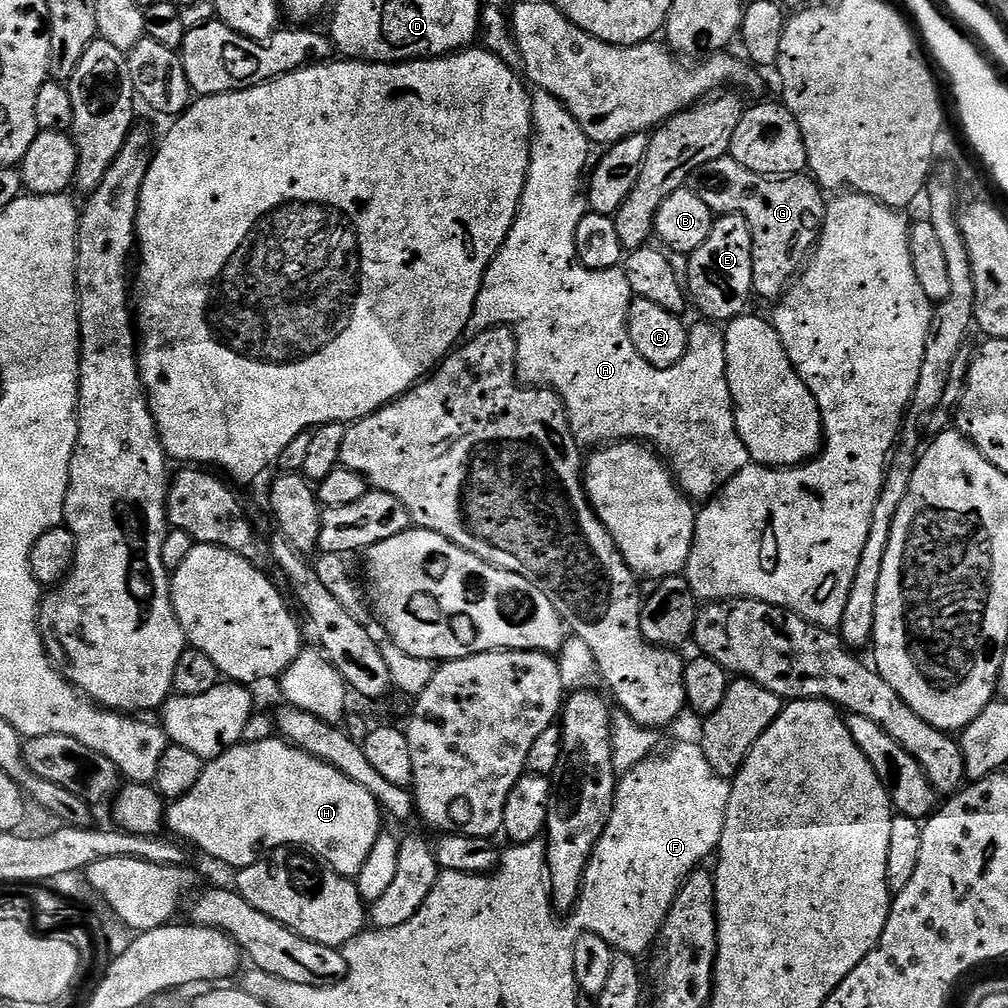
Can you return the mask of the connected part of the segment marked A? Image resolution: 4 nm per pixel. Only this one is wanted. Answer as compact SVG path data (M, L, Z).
M539 90L533 91L531 97L532 145L530 146L530 170L526 174L526 186L522 190L522 198L518 206L518 214L514 218L514 226L482 278L482 286L478 290L478 298L474 302L472 321L468 323L468 332L475 334L484 332L488 328L510 326L512 331L516 333L516 379L525 386L550 388L559 394L564 403L564 408L568 412L568 421L577 444L581 446L587 446L587 444L607 446L618 444L621 440L647 442L658 453L659 459L670 469L671 475L680 485L680 489L684 491L685 496L693 502L707 502L750 464L746 446L742 444L742 440L738 436L738 430L735 428L735 414L732 407L730 386L727 385L724 332L712 322L700 322L704 324L696 325L693 323L688 329L688 353L673 368L650 366L650 362L646 362L646 358L642 358L642 354L638 354L638 350L634 350L634 342L630 342L630 334L628 333L628 311L634 297L623 267L602 270L586 269L577 261L575 230L577 230L579 222L582 221L586 213L586 200L582 195L582 177L589 167L588 148L590 149L590 141L586 138L582 126L578 126L578 122L574 122L574 118L566 110L566 106L562 106L562 102L558 102L558 98Z

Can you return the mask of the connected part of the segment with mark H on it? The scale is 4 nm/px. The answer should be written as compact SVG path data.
M273 738L266 742L235 744L218 759L207 761L202 778L198 778L198 786L194 786L194 790L190 790L190 794L181 800L171 801L167 805L166 828L173 832L173 837L181 841L189 840L218 863L229 864L232 870L250 866L273 850L291 846L296 850L307 850L340 876L354 878L362 870L366 858L370 858L374 842L378 842L382 831L380 816L380 803L370 794L370 790L358 786L358 782L350 782L350 778L334 766L298 750L284 740Z

